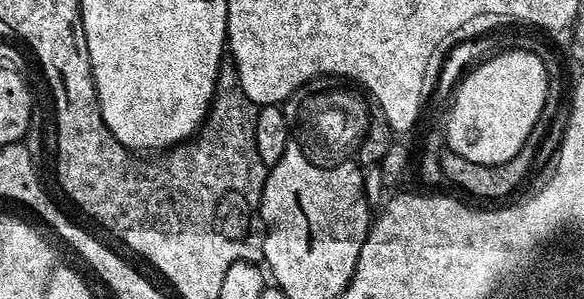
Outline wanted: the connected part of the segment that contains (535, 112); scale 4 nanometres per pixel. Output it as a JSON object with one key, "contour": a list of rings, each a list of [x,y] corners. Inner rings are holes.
{"contour":[[[503,49],[491,59],[470,67],[462,75],[448,107],[450,116],[446,119],[446,125],[444,124],[445,146],[449,150],[460,153],[460,157],[485,167],[495,167],[512,161],[512,157],[520,153],[526,138],[532,133],[532,125],[536,125],[540,117],[540,109],[544,109],[544,101],[548,97],[546,65],[547,60],[532,50]]]}

